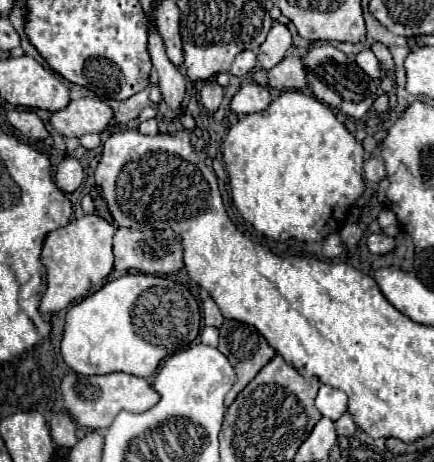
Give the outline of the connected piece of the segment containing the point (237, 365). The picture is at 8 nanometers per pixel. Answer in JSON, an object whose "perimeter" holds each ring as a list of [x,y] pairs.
{"perimeter":[[[239,321],[223,323],[219,329],[219,349],[225,353],[237,373],[233,387],[225,395],[225,405],[231,405],[237,393],[243,391],[247,383],[261,371],[261,367],[277,353],[255,327]]]}

